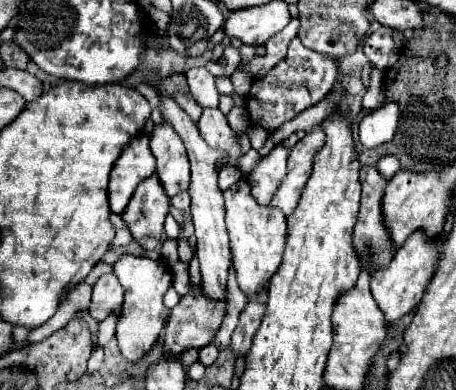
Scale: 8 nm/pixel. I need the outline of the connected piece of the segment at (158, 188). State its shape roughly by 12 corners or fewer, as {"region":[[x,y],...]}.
{"region":[[158,176],[138,186],[122,214],[134,240],[152,250],[164,236],[170,198]]}

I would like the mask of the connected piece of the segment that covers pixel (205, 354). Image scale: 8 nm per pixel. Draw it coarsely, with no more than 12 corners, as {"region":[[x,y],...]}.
{"region":[[208,344],[200,350],[200,360],[204,366],[218,358],[218,348]]}

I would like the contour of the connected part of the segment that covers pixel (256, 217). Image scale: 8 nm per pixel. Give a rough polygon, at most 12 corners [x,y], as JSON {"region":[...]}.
{"region":[[248,178],[224,190],[226,228],[246,296],[282,262],[286,216]]}

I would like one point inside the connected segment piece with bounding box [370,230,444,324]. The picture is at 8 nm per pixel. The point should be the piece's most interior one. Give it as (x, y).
(398, 289)

